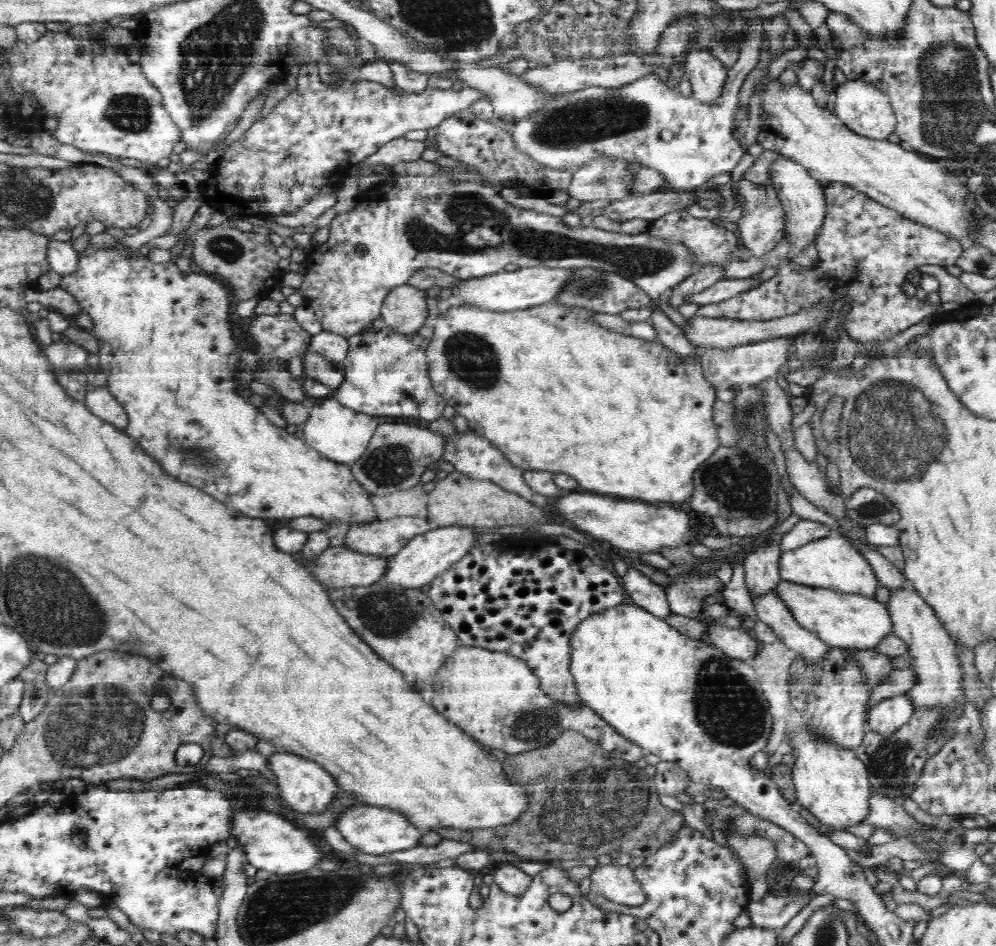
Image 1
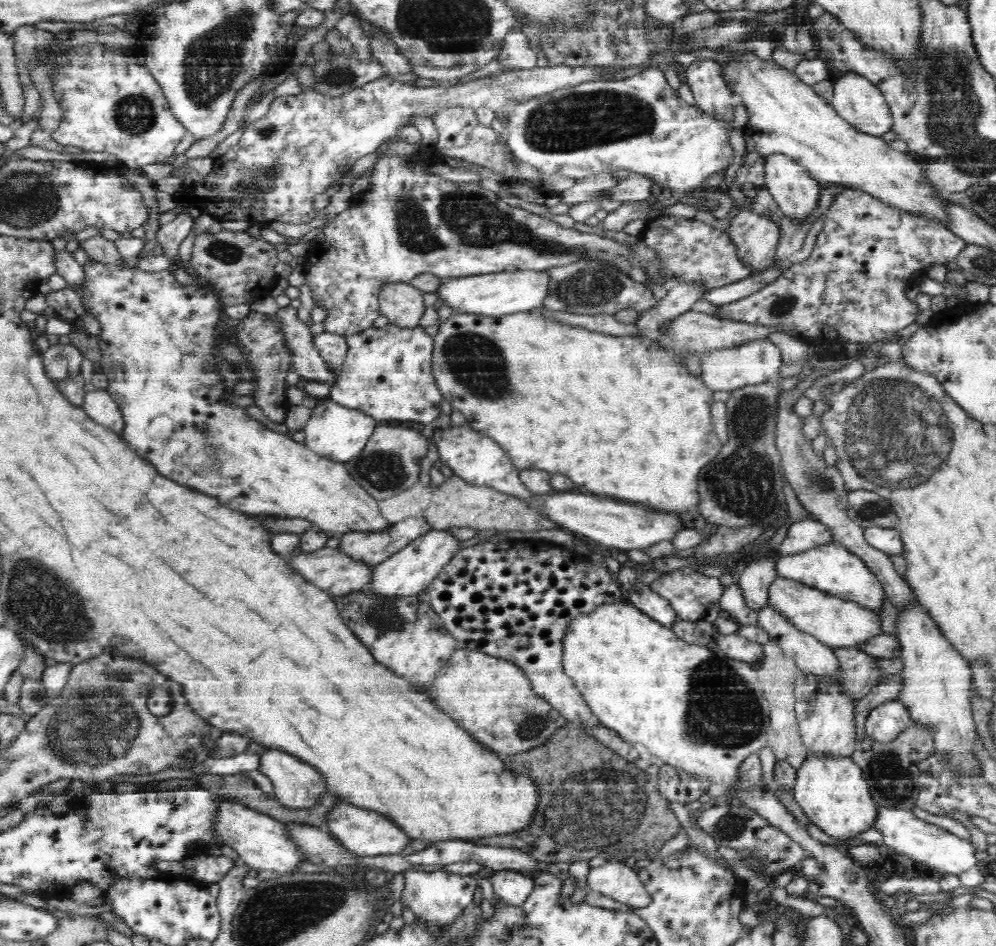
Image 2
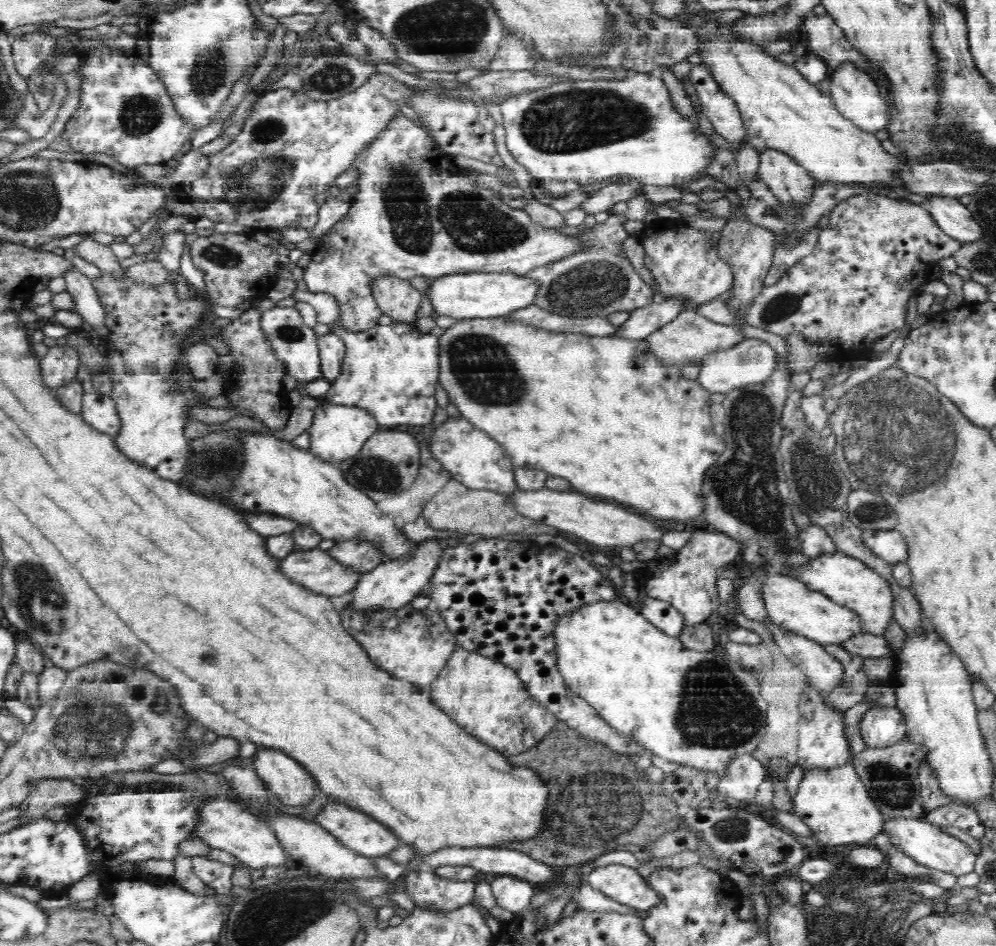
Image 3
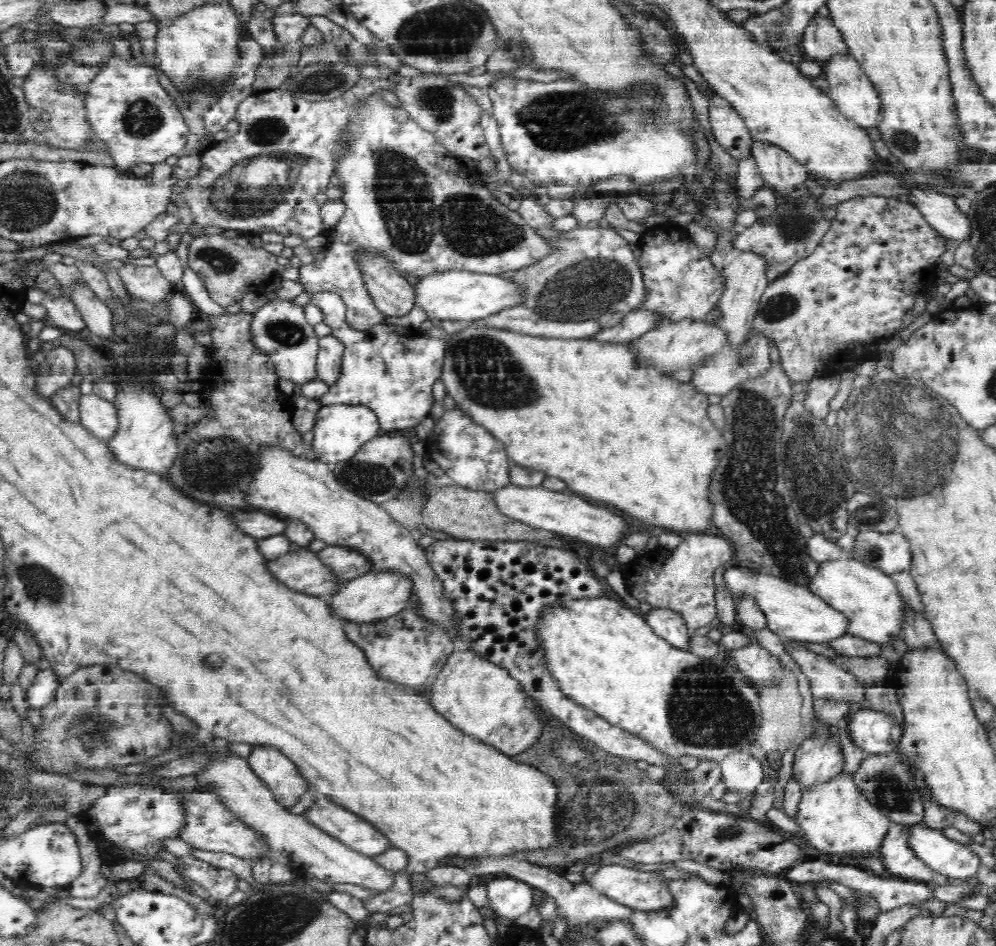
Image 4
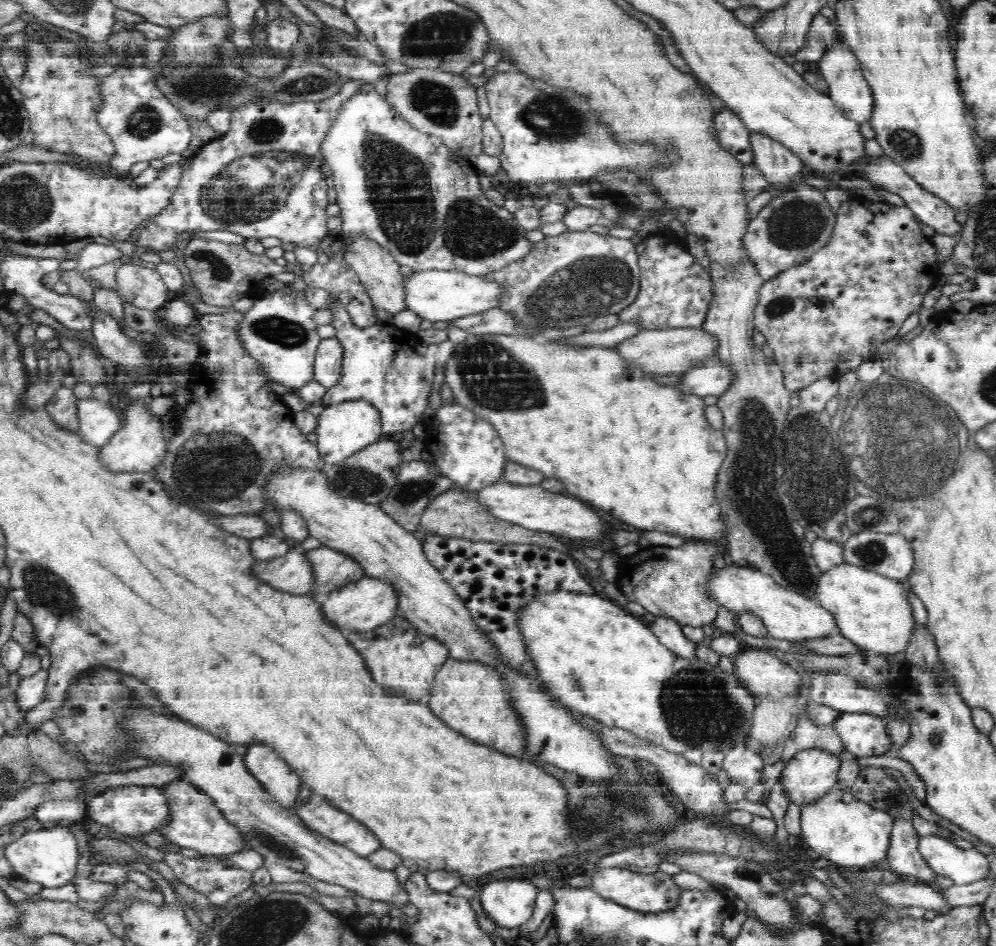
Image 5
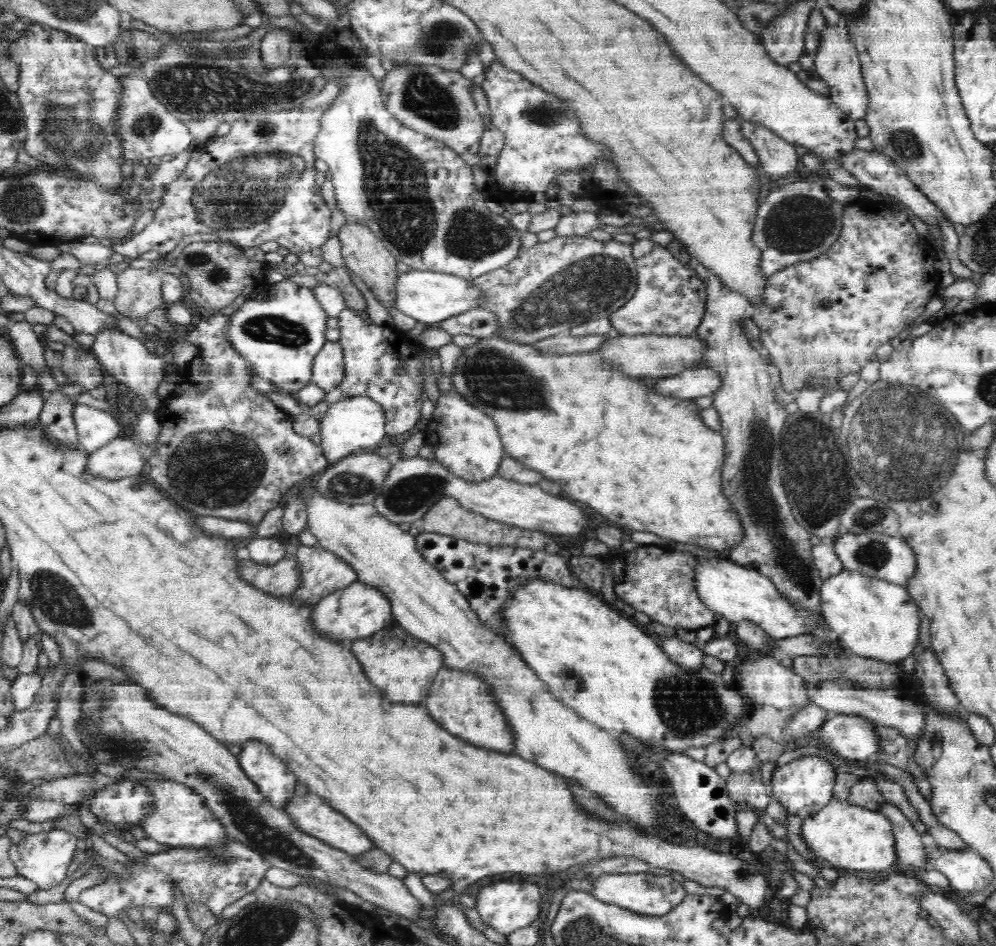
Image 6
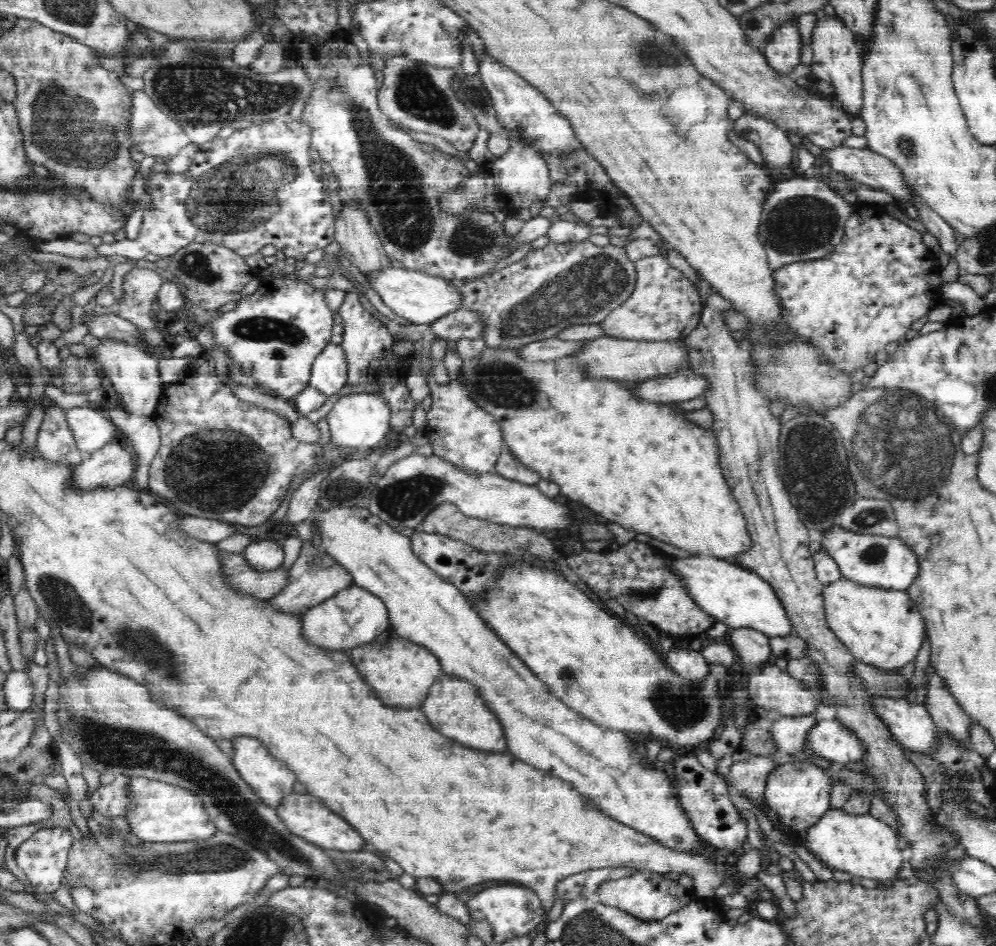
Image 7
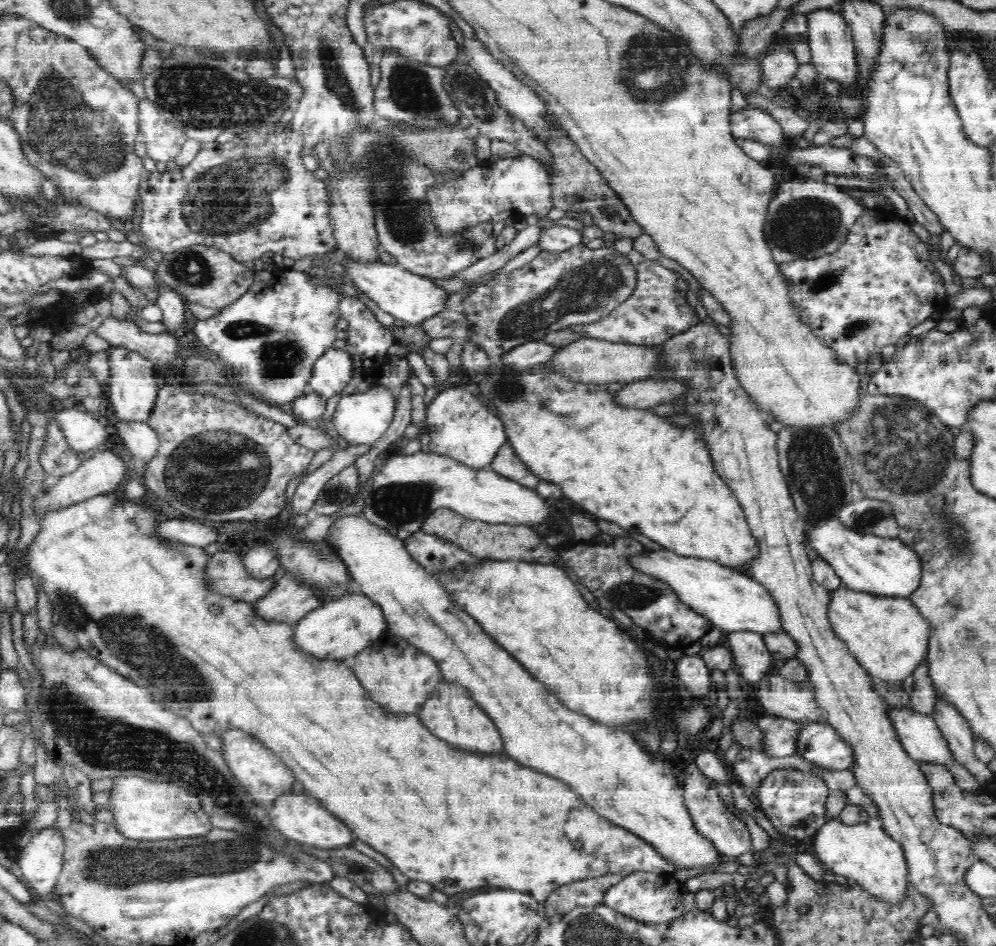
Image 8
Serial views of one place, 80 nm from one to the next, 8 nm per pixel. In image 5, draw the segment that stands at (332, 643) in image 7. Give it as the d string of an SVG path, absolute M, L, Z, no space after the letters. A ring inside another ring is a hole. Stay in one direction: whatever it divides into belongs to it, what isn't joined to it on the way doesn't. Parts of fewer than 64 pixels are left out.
M369 575L347 586L338 587L328 594L328 598L321 605L326 619L338 625L347 634L350 631L372 630L374 627L390 622L398 614L399 600L400 594L395 584Z

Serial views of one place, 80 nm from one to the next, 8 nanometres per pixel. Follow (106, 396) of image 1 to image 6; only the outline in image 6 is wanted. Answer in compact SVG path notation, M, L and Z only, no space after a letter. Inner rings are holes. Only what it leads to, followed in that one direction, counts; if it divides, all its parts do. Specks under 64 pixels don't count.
M77 404L73 406L73 417L78 442L90 454L120 434L120 422L110 412Z

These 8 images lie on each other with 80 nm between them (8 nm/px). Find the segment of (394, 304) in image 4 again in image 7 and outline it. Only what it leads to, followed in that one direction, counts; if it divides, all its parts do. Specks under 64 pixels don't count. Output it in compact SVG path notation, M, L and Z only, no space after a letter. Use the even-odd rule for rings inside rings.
M342 204L340 213L335 216L334 228L341 254L366 278L376 278L380 272L392 268L380 237L361 208L344 208Z

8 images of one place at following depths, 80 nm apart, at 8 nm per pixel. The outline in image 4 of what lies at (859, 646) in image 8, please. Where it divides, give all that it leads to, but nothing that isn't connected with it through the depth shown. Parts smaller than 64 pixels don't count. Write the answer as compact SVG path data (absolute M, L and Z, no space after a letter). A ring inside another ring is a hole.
M841 556L818 564L817 572L810 576L807 588L830 603L830 606L847 614L851 622L850 635L886 643L901 634L903 604L890 575L850 556Z

